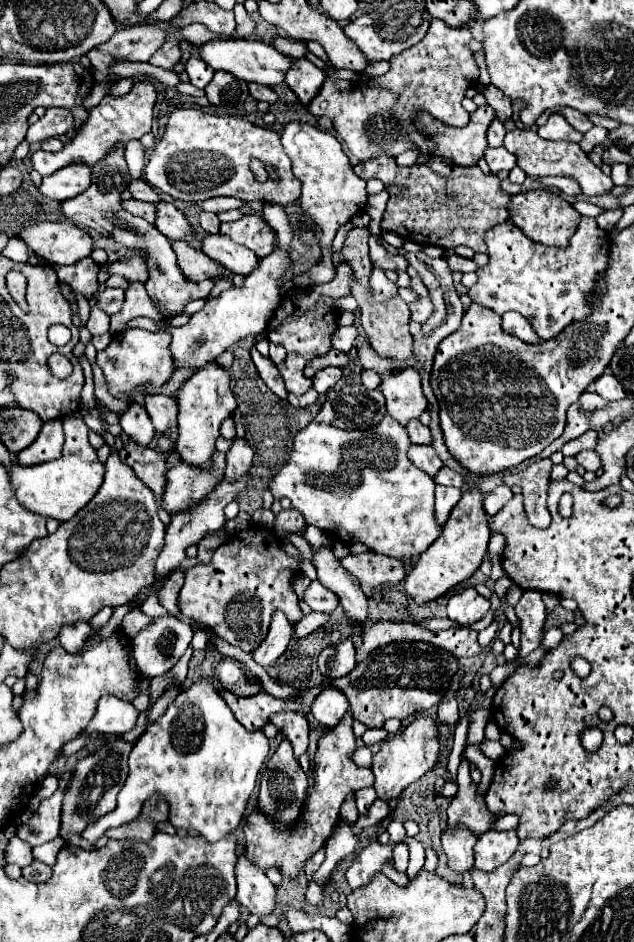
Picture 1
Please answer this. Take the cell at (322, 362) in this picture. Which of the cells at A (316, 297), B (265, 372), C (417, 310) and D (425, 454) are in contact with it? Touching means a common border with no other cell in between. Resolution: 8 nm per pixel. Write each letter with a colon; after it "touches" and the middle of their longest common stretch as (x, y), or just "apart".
A: touches (311, 359)
B: apart
C: apart
D: apart

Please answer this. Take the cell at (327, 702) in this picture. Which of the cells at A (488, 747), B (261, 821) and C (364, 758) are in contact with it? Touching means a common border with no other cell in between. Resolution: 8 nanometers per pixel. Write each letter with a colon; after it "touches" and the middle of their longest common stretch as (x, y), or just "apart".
A: apart
B: touches (338, 722)
C: apart

